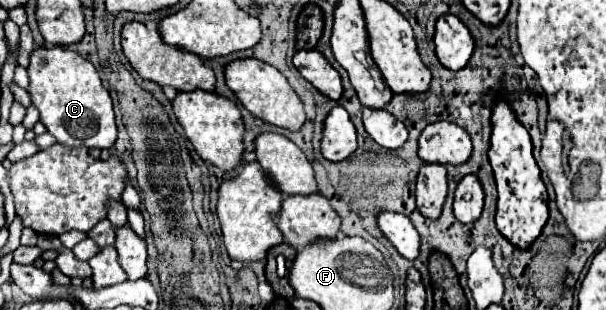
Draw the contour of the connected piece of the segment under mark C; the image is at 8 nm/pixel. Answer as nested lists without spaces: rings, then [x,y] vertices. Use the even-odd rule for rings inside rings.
[[[36,48],[30,56],[28,76],[28,94],[40,112],[40,122],[60,144],[100,150],[114,146],[118,130],[114,124],[112,98],[102,86],[102,80],[92,62],[68,48]]]

